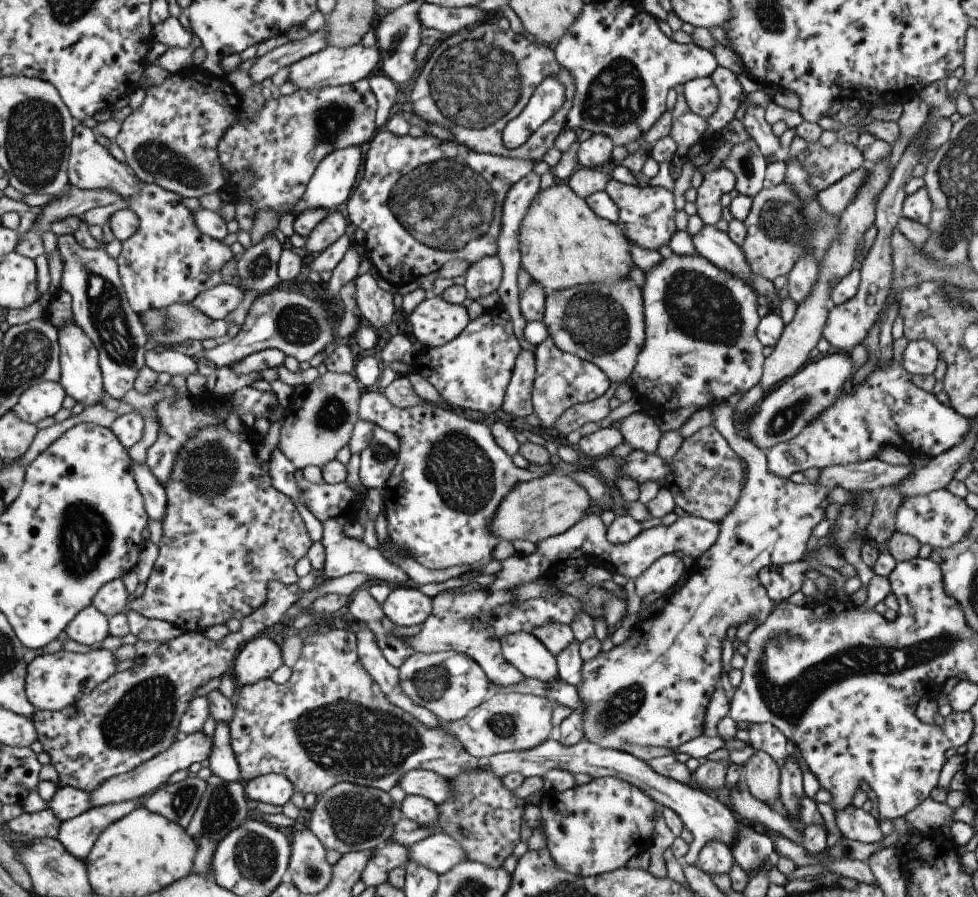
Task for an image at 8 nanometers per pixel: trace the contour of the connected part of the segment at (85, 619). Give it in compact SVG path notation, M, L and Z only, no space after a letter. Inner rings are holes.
M91 605L76 614L65 631L74 642L86 646L100 644L109 636L109 618Z

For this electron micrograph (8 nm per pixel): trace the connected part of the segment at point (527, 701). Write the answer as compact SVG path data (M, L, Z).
M494 693L477 708L458 721L441 722L441 728L454 736L461 746L475 758L536 749L548 741L552 732L551 717L555 704L546 697L529 693Z

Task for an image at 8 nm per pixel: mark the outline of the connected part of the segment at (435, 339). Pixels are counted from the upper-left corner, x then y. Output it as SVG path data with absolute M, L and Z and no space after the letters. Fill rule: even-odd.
M427 296L407 316L412 334L424 349L442 347L461 334L471 322L462 305L445 302L441 296Z

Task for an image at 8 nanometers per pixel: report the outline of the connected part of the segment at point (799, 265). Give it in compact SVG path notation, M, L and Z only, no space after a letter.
M806 251L792 266L787 276L787 287L790 297L794 299L797 306L805 300L811 292L818 275L817 259L812 251Z

